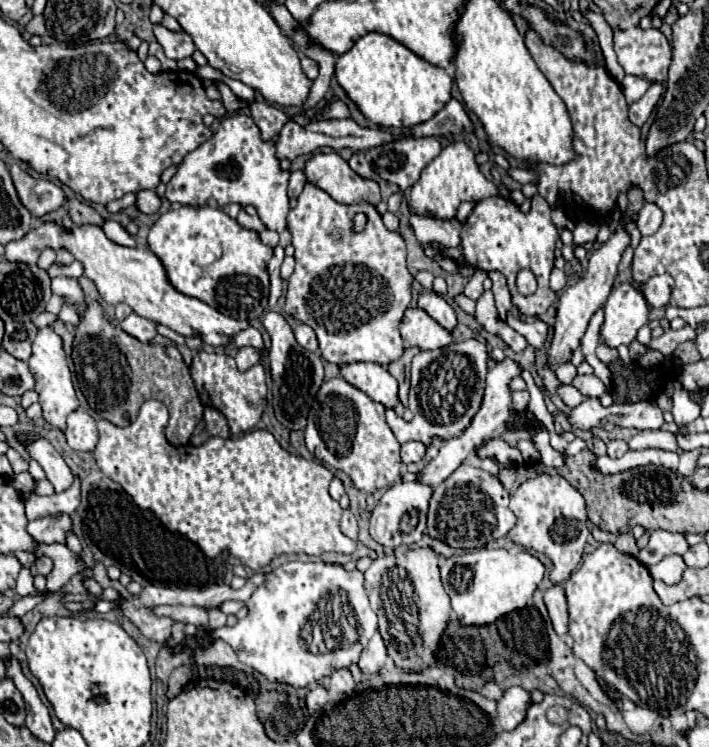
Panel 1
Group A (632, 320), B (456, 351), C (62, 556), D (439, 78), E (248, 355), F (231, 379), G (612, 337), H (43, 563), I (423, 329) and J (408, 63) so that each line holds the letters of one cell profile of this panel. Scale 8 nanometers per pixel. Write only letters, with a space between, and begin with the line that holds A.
A G
B
C
D J
E
F
H
I

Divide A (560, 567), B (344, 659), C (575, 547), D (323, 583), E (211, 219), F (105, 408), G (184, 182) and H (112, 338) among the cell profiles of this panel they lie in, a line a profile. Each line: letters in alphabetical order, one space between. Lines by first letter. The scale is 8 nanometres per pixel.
A C
B D
E
F H
G

